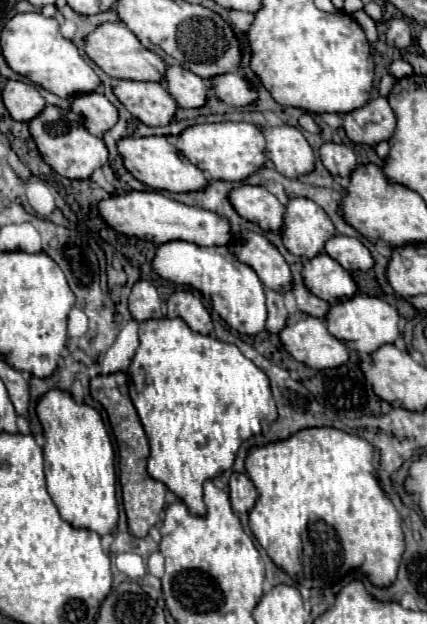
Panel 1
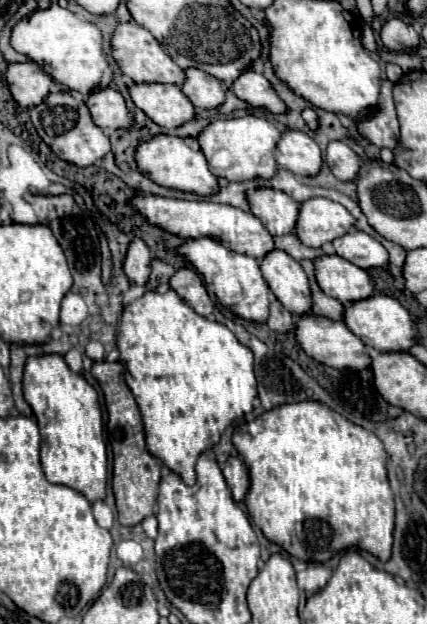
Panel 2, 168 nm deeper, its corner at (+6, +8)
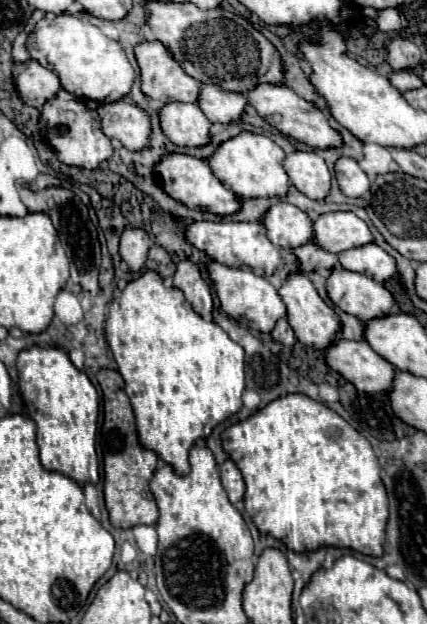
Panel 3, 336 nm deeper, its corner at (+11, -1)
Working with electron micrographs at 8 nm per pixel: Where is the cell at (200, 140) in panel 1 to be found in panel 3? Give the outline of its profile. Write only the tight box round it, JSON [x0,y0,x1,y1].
[207,131,291,199]

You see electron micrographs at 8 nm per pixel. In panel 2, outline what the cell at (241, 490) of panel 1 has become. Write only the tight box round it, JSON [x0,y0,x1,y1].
[224,458,250,502]

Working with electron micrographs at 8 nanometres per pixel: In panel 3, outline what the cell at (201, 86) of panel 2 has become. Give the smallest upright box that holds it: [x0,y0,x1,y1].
[197,85,245,123]

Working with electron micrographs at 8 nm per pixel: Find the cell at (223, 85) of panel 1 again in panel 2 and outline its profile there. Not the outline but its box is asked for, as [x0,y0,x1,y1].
[232,70,288,114]

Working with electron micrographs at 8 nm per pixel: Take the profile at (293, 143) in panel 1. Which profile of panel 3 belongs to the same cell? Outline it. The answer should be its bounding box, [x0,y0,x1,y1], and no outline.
[283,151,331,199]

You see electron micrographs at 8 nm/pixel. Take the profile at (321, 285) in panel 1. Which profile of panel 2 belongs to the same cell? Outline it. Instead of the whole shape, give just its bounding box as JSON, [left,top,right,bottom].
[316,254,374,302]

